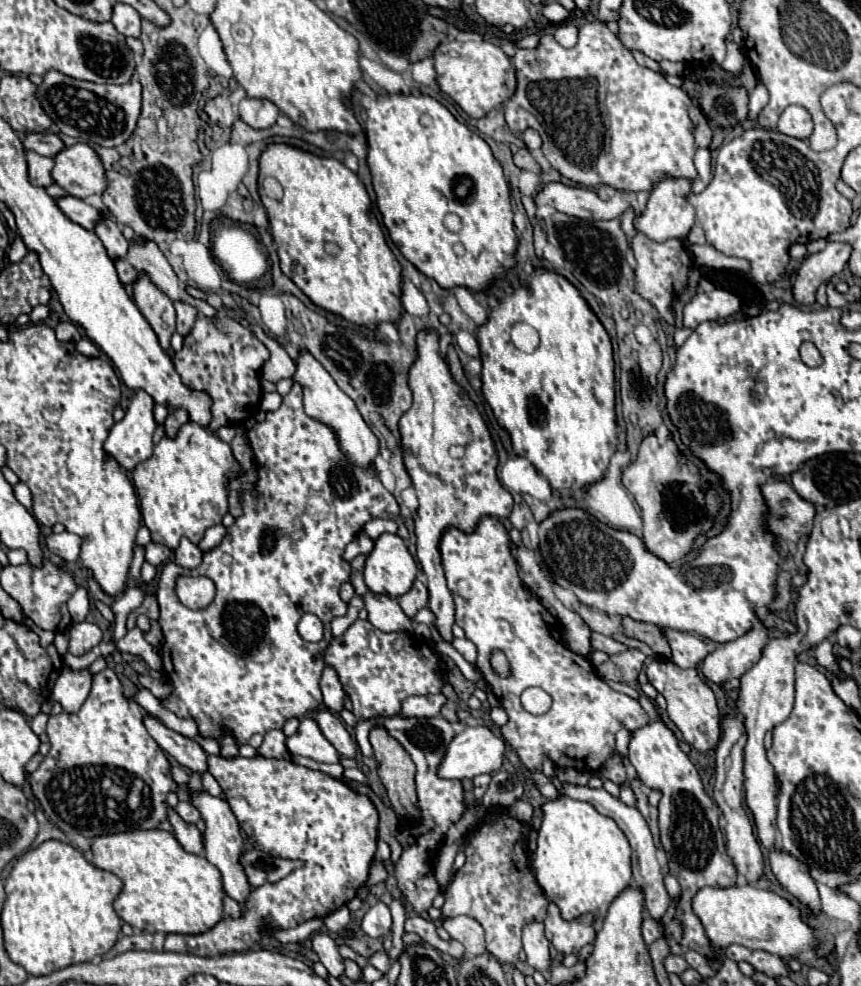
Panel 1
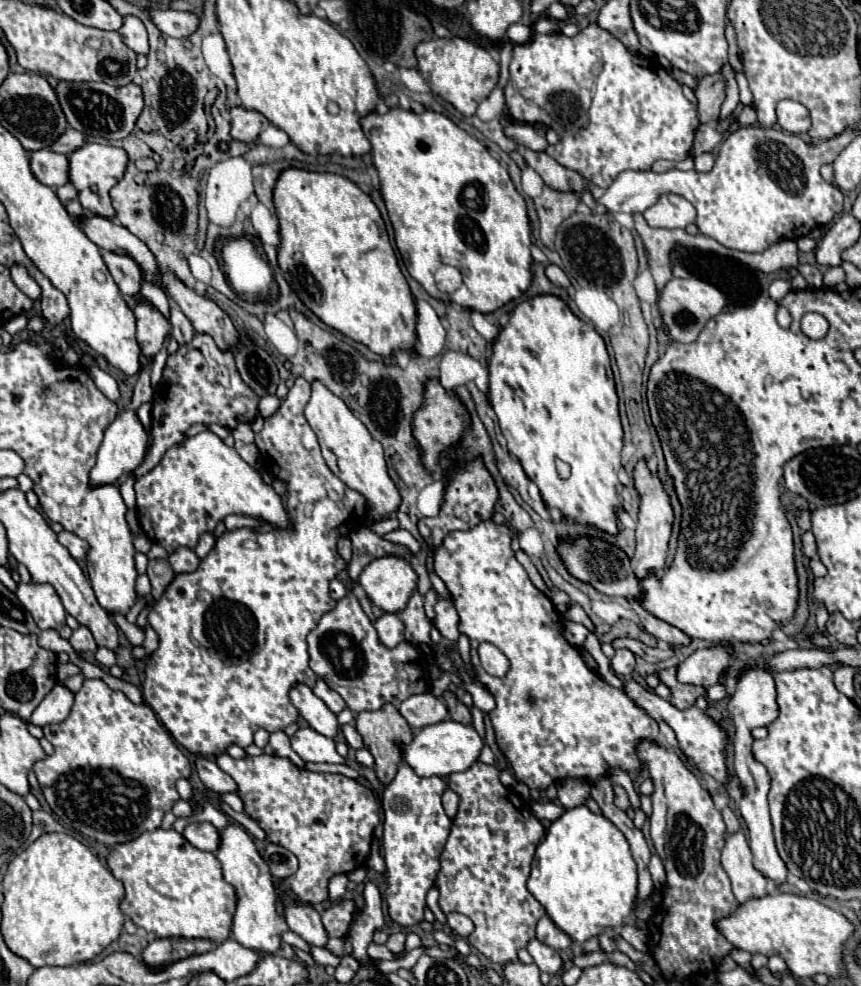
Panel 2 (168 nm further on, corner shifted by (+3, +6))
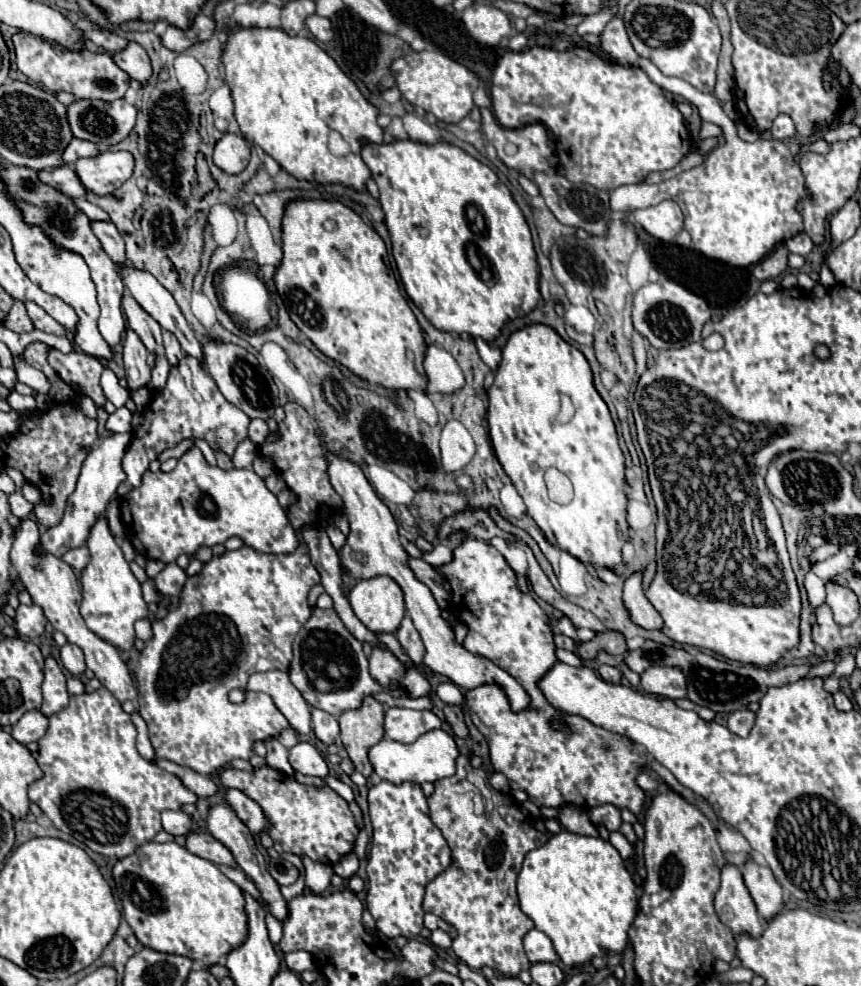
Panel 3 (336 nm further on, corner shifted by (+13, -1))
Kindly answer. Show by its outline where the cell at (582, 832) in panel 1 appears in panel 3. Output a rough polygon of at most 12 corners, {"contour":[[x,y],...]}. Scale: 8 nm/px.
{"contour":[[567,830],[525,856],[521,910],[565,966],[621,954],[619,852]]}

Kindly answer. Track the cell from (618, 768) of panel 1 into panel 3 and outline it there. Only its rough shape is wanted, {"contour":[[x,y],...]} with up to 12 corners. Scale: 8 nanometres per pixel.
{"contour":[[613,804],[589,810],[595,826],[619,830],[621,812]]}

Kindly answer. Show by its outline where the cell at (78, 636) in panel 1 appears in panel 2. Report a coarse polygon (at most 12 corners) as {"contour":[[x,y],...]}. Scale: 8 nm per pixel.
{"contour":[[83,625],[73,631],[69,643],[77,653],[97,651],[91,631]]}

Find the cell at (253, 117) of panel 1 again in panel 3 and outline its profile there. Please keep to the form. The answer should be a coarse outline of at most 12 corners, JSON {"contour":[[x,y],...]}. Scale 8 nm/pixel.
{"contour":[[227,132],[213,162],[225,174],[239,174],[249,162],[249,146]]}

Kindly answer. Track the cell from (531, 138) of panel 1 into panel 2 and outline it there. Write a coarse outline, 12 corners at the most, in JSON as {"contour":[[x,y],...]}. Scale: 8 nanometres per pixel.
{"contour":[[511,123],[505,133],[517,145],[545,151],[547,141],[539,125]]}

